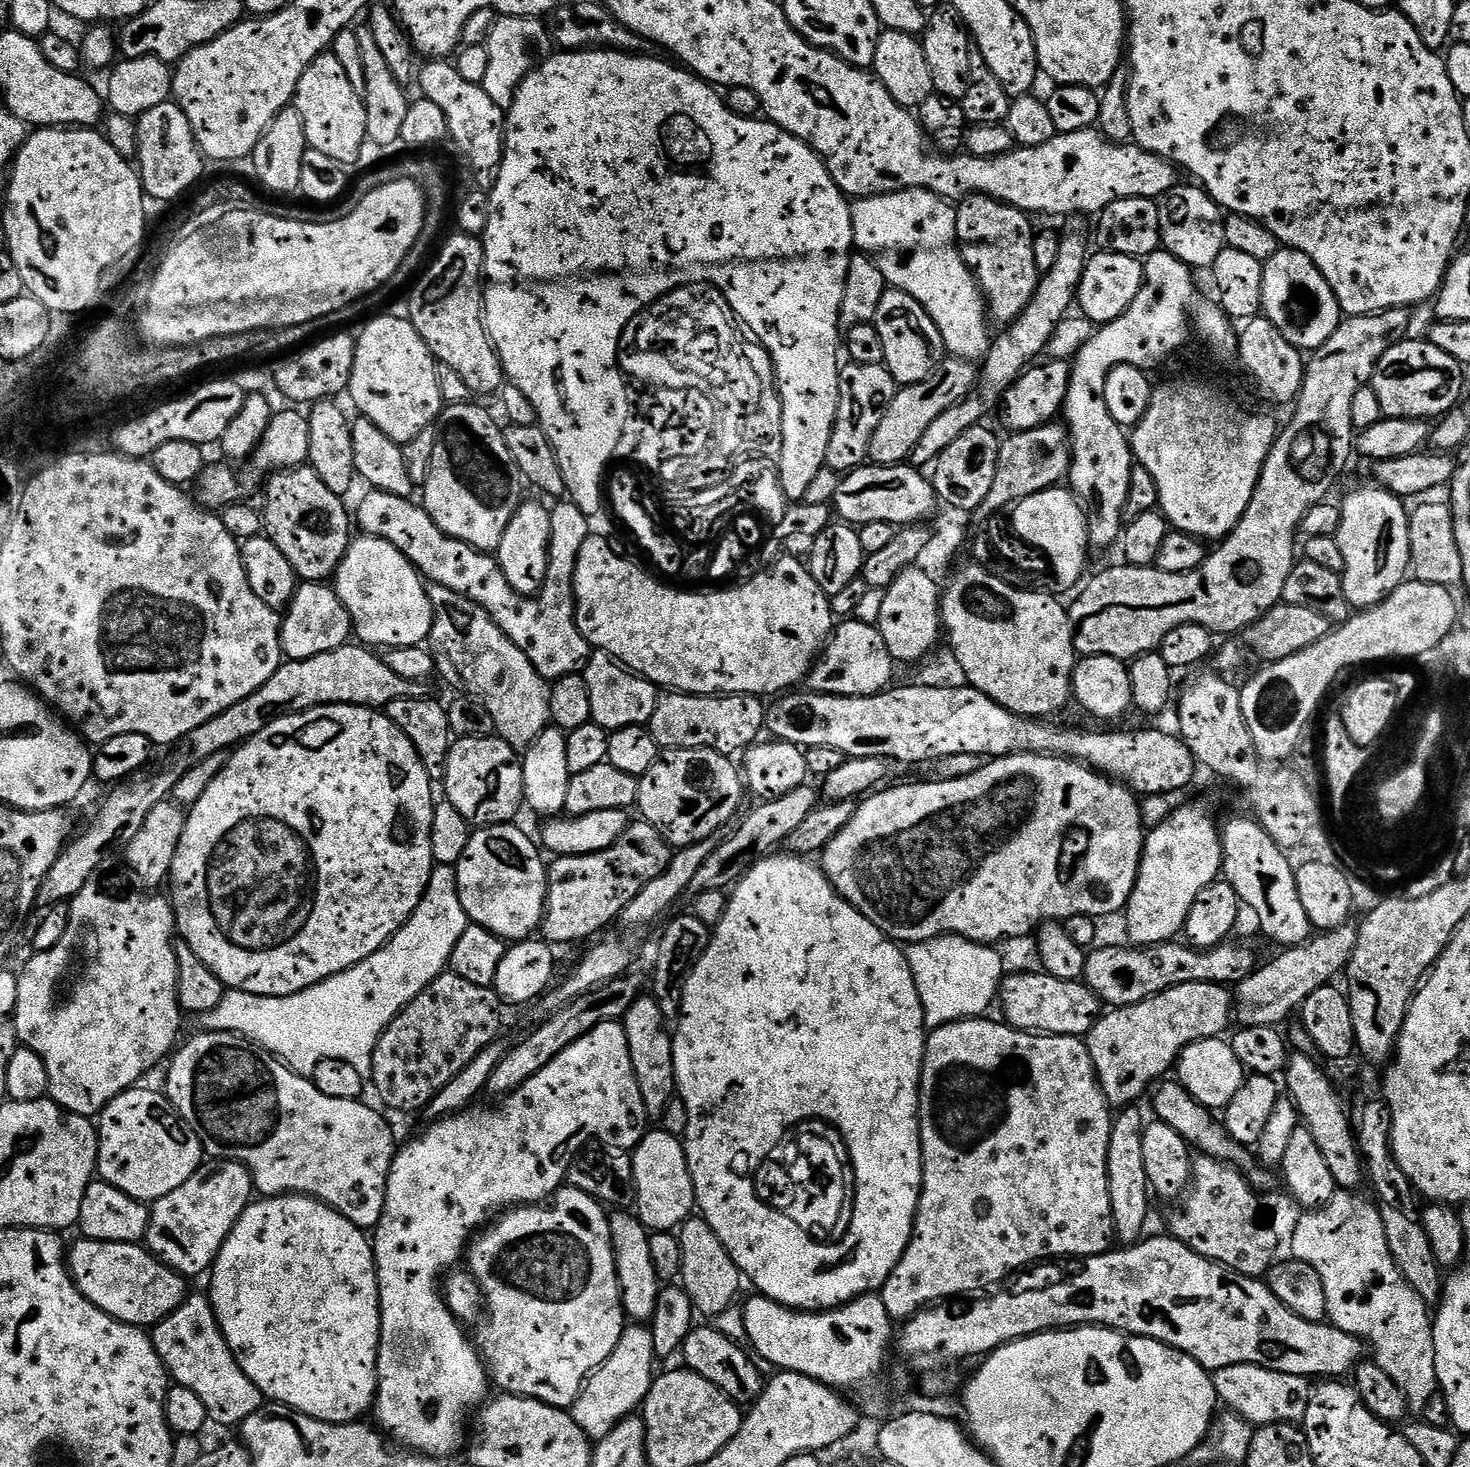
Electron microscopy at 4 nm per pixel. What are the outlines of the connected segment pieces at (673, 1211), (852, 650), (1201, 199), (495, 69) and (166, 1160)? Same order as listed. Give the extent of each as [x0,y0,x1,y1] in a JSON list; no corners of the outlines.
[[632,1130,696,1232],[806,618,894,696],[1159,186,1226,270],[484,16,554,110],[96,1086,206,1202]]

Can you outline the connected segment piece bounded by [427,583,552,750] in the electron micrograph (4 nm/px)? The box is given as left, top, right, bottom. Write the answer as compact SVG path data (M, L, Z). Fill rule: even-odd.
M441 584L427 585L432 607L432 634L430 651L436 657L437 669L442 670L452 680L461 684L463 691L476 697L490 710L494 718L495 735L508 743L511 748L527 750L552 724L550 714L550 694L552 684L534 670L530 658L506 638L506 634L470 598L458 594Z

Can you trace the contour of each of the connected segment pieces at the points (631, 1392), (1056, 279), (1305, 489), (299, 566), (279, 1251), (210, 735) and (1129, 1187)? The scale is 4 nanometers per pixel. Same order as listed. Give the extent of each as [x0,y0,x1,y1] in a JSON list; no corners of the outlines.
[[570,1322,654,1442],[910,218,1090,466],[1068,308,1412,662],[262,466,354,582],[210,1194,380,1424],[36,642,429,910],[1107,1106,1150,1246]]

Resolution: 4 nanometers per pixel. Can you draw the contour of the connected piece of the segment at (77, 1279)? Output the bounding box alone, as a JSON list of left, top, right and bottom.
[66,1239,189,1326]

